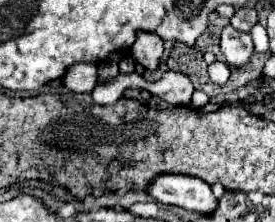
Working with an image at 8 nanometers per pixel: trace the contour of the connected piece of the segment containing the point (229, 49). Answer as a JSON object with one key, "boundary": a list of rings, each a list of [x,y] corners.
{"boundary":[[[225,26],[221,32],[221,52],[229,66],[243,68],[253,54],[253,40],[249,34],[237,32],[233,26]]]}

